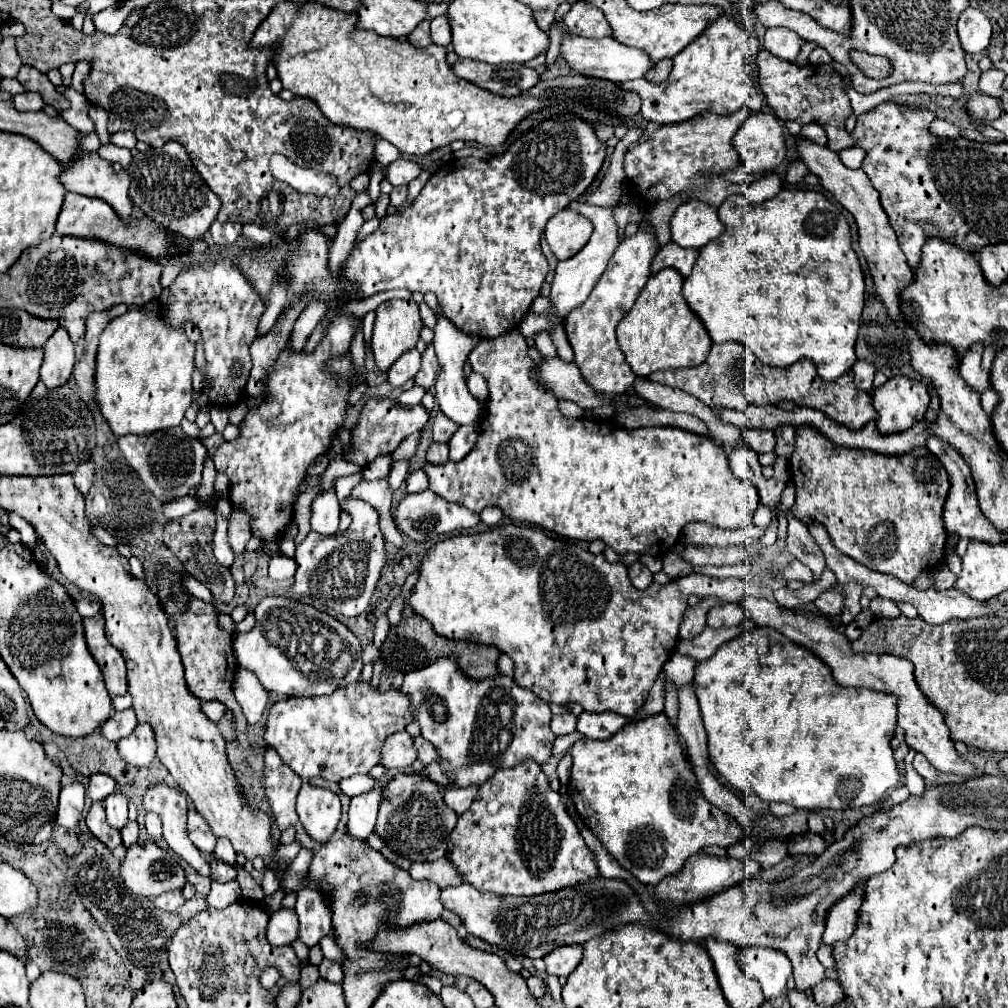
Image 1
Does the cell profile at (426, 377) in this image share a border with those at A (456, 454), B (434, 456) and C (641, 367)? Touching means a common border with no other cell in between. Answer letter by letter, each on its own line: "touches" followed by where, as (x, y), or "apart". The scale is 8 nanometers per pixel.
A: apart
B: apart
C: apart

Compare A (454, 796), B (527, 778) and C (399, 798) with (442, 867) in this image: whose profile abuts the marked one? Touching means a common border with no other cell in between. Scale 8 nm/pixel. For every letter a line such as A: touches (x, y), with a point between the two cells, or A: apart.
A: apart
B: touches (456, 867)
C: touches (429, 860)

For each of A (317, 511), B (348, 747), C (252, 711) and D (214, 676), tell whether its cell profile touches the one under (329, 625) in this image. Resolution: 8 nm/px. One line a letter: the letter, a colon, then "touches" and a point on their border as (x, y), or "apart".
A: apart
B: touches (323, 694)
C: touches (256, 676)
D: touches (233, 650)

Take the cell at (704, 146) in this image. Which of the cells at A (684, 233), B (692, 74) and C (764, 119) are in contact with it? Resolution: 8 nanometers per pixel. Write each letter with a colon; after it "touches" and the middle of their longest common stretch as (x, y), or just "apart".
A: touches (704, 202)
B: touches (712, 112)
C: touches (734, 135)

